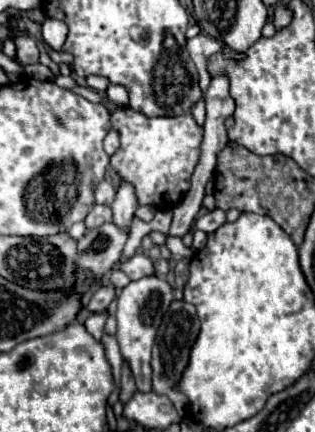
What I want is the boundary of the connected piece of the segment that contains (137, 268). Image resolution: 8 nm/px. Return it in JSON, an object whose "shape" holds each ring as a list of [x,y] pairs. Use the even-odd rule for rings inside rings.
{"shape":[[[135,253],[127,261],[119,261],[115,267],[119,271],[123,271],[129,279],[141,279],[141,275],[151,275],[153,273],[153,263],[143,253]]]}

